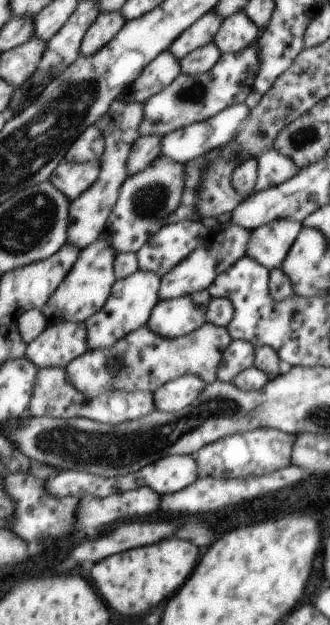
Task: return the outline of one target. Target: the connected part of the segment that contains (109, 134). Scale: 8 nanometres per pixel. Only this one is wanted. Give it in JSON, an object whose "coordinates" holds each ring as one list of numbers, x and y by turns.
{"coordinates":[[119,98,113,101,110,110,95,123,105,137,105,151,100,157,98,179,83,193,79,193,79,197,69,201,69,227,66,229,66,243,82,249,93,244,101,236,103,228,109,222,110,212,117,203,121,185,128,176,128,157,141,135,140,126,143,120,143,102,127,102]]}

